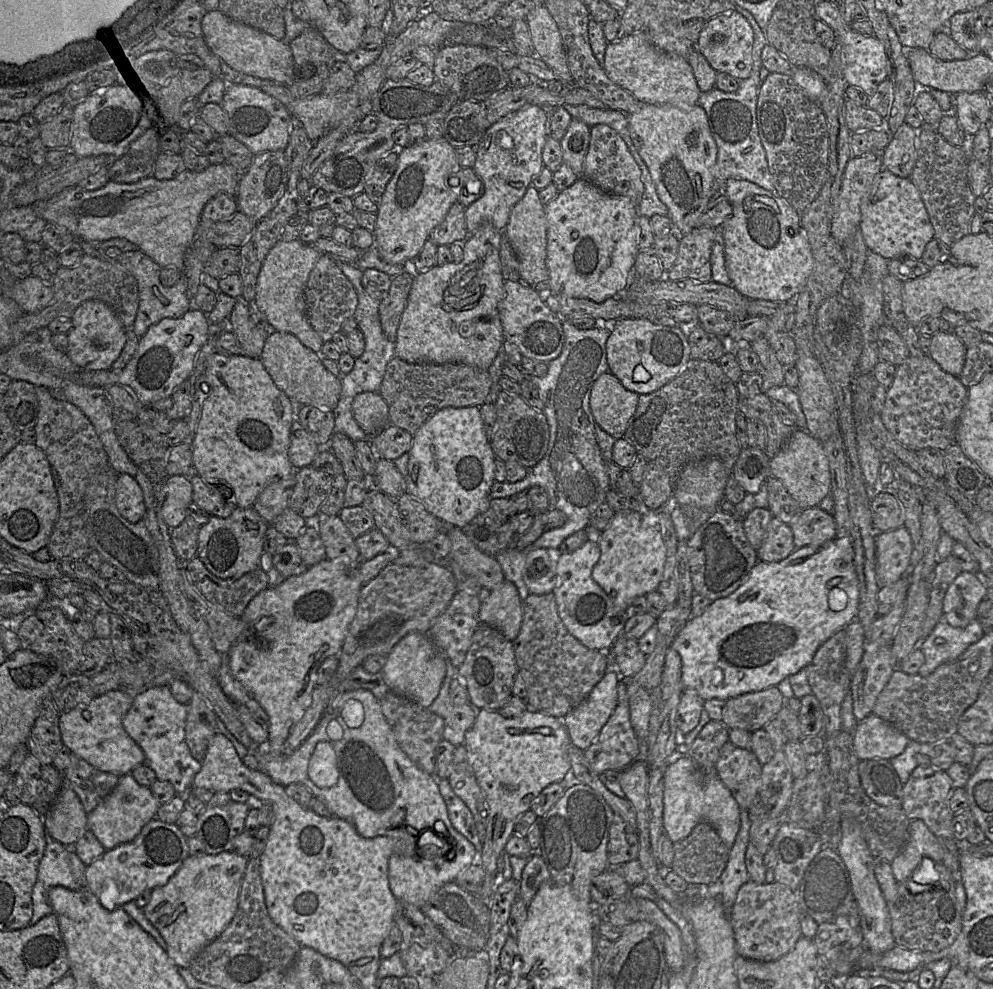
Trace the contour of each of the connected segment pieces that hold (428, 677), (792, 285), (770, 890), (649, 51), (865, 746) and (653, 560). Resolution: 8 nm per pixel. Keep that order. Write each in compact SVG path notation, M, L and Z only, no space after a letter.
M411 632L405 635L387 655L382 673L390 691L428 708L439 694L446 676L446 663L428 634Z
M730 178L723 187L723 193L726 195L732 205L732 214L721 225L725 240L725 261L729 278L733 287L748 299L761 299L769 301L794 301L795 297L803 290L810 275L814 270L814 257L808 242L806 231L801 226L801 214L799 214L785 199L775 193L766 190L759 185L744 179Z
M748 881L739 889L729 911L737 955L763 962L784 956L802 937L801 914L796 894L787 886L777 882L757 884Z
M645 31L608 43L603 68L614 83L646 104L690 108L698 104L702 93L688 60L676 53L658 49Z
M874 714L858 722L851 734L860 760L890 760L901 754L910 741L900 730Z
M630 508L616 512L607 528L601 533L598 544L601 554L592 569L592 578L610 597L616 610L626 611L636 597L646 596L658 589L666 560L666 547L661 534L658 511L638 512Z

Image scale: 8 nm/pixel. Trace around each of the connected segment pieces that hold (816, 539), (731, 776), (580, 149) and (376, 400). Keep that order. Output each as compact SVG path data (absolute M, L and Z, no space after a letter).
M819 505L803 509L791 520L789 527L796 548L822 544L836 537L833 515L822 510Z
M728 740L720 751L716 771L740 809L748 811L761 785L762 764L755 754Z
M573 118L560 140L563 162L578 176L582 176L583 163L590 143L590 127Z
M378 392L356 395L352 403L352 414L367 436L379 434L390 424L388 406Z

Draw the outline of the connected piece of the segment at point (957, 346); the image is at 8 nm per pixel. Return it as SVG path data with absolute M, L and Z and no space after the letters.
M942 331L932 336L929 356L947 373L959 377L965 364L966 346L954 333Z

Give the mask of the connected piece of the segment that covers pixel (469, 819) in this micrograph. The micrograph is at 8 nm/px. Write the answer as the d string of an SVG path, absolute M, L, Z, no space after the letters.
M437 779L440 793L446 803L446 807L448 810L449 819L453 825L453 827L465 836L475 847L477 851L477 859L478 855L481 854L483 845L479 838L478 831L476 828L476 824L473 818L473 815L467 805L454 793L447 779Z

